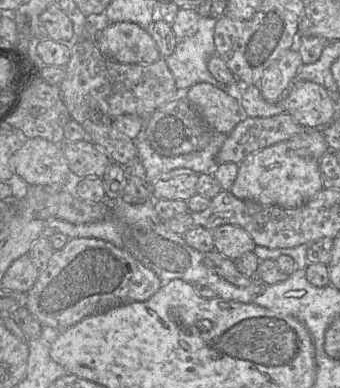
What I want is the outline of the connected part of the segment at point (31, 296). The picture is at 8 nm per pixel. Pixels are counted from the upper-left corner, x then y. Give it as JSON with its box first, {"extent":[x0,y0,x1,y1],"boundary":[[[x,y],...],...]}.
{"extent":[22,238,161,331],"boundary":[[[71,238],[66,245],[55,250],[47,266],[39,271],[37,280],[25,294],[22,304],[42,326],[64,331],[86,317],[132,302],[143,302],[152,297],[161,287],[161,280],[150,269],[114,244],[97,238]]]}

